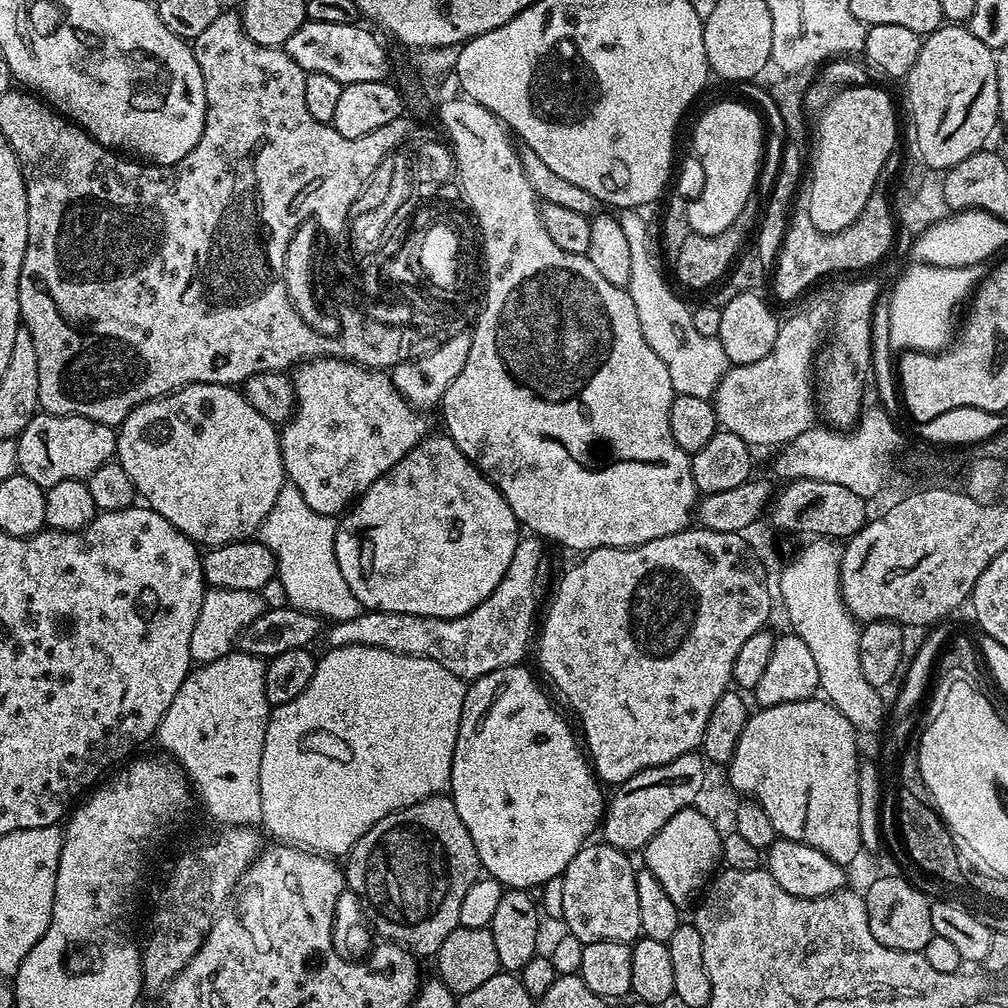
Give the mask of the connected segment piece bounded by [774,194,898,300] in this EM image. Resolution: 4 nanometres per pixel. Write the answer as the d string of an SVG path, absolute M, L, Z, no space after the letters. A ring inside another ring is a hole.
M873 194L866 202L862 214L846 230L841 232L819 232L810 222L807 211L793 211L784 232L780 254L776 258L776 296L780 300L792 300L804 292L815 280L831 272L856 272L876 264L894 248L898 235L898 224L894 219L894 208L884 196Z

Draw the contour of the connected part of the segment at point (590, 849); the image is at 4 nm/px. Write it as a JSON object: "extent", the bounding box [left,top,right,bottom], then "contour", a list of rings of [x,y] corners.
{"extent":[562,842,641,945],"contour":[[[603,842],[585,843],[578,854],[566,866],[562,882],[562,917],[569,933],[577,936],[583,945],[590,942],[622,942],[632,944],[641,935],[638,918],[638,888],[636,886],[637,869],[632,868],[629,853],[618,850]]]}

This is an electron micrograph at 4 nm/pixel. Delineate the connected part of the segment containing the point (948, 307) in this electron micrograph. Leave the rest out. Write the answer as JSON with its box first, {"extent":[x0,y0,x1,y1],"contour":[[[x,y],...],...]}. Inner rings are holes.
{"extent":[888,262,986,352],"contour":[[[924,262],[909,263],[897,278],[888,300],[888,344],[897,352],[938,352],[952,342],[963,306],[986,277],[985,263],[942,267]]]}

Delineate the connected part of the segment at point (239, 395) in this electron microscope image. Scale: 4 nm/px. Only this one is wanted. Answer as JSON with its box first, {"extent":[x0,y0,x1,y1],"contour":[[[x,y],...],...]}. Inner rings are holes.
{"extent":[115,384,286,546],"contour":[[[188,384],[185,388],[179,388],[177,392],[171,392],[169,396],[160,396],[150,402],[142,402],[134,410],[130,410],[128,417],[118,426],[116,434],[116,455],[115,459],[130,474],[134,482],[137,493],[142,497],[143,503],[149,508],[153,508],[166,522],[170,522],[186,538],[190,538],[198,546],[215,546],[218,544],[229,544],[235,540],[247,540],[255,537],[259,533],[262,522],[266,514],[274,507],[274,502],[278,500],[278,490],[286,483],[284,475],[284,463],[282,462],[282,450],[280,449],[280,434],[277,425],[272,424],[254,406],[243,391],[227,384]]]}

